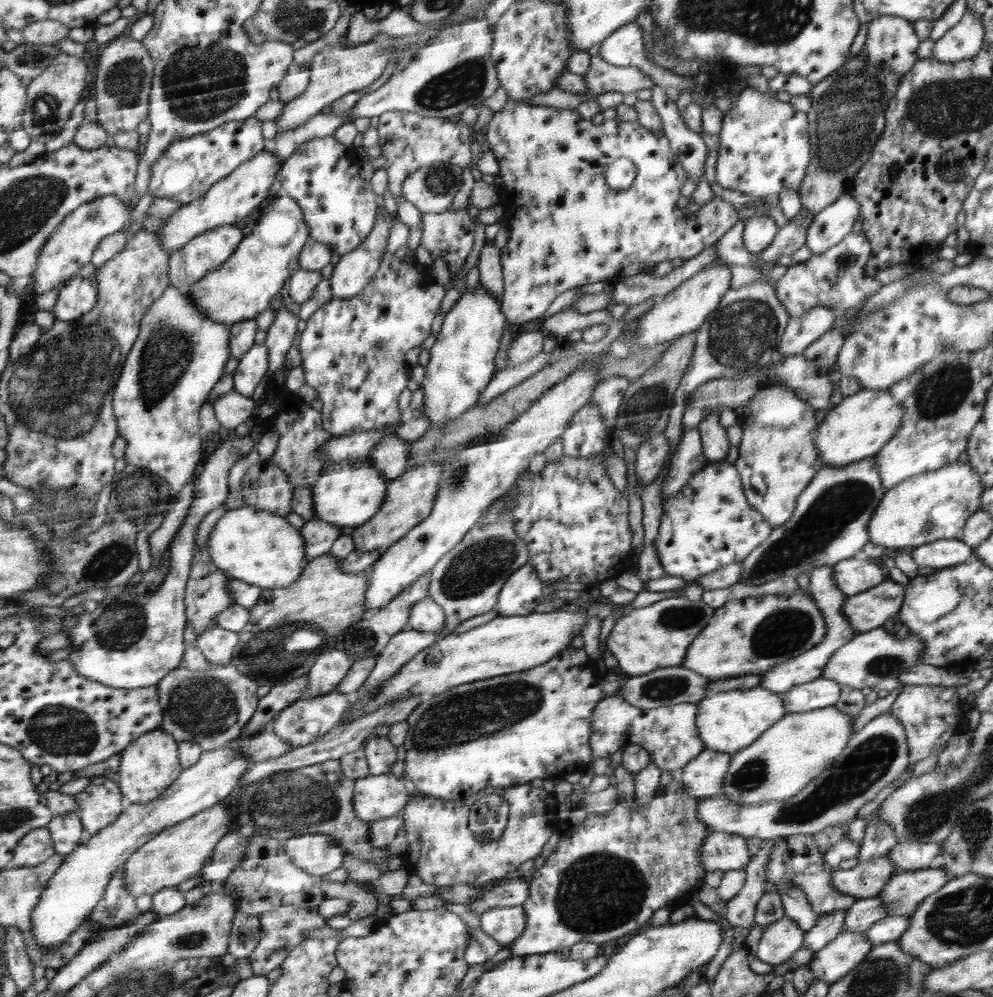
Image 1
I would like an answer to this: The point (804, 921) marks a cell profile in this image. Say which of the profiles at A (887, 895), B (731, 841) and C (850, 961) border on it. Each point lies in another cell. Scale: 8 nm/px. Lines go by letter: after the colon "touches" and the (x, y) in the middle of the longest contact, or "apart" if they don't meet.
A: apart
B: apart
C: apart

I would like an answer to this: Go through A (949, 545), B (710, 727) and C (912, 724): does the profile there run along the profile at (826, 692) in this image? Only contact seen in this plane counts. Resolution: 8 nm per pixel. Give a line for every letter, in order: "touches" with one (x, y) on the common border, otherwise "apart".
A: apart
B: touches (783, 704)
C: apart

